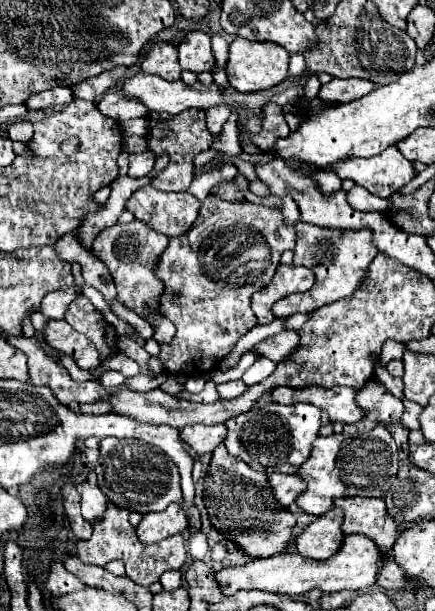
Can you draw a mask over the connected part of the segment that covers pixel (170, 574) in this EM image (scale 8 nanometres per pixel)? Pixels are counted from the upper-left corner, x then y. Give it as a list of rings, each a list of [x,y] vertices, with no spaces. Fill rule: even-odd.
[[[167,571],[165,575],[161,575],[159,581],[161,581],[163,589],[167,589],[167,591],[177,589],[177,587],[181,587],[181,583],[183,583],[183,573],[181,573],[181,571]]]

